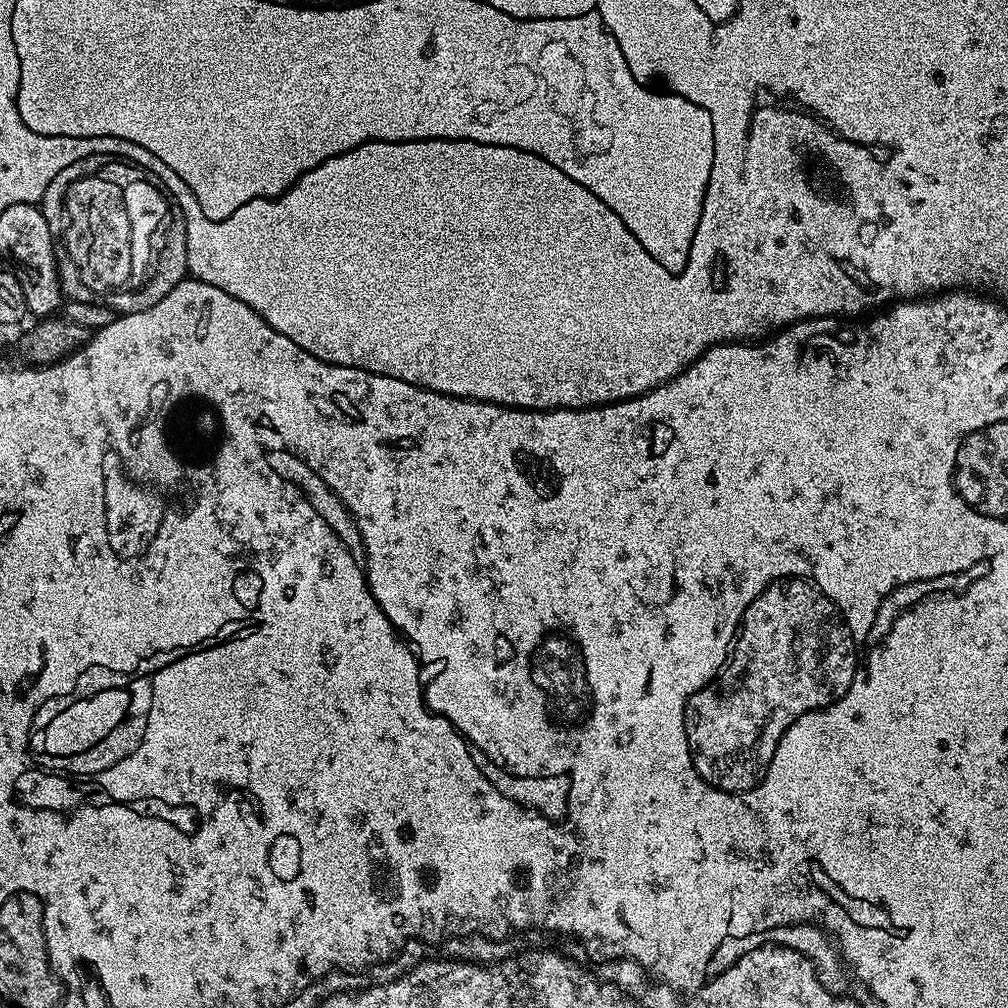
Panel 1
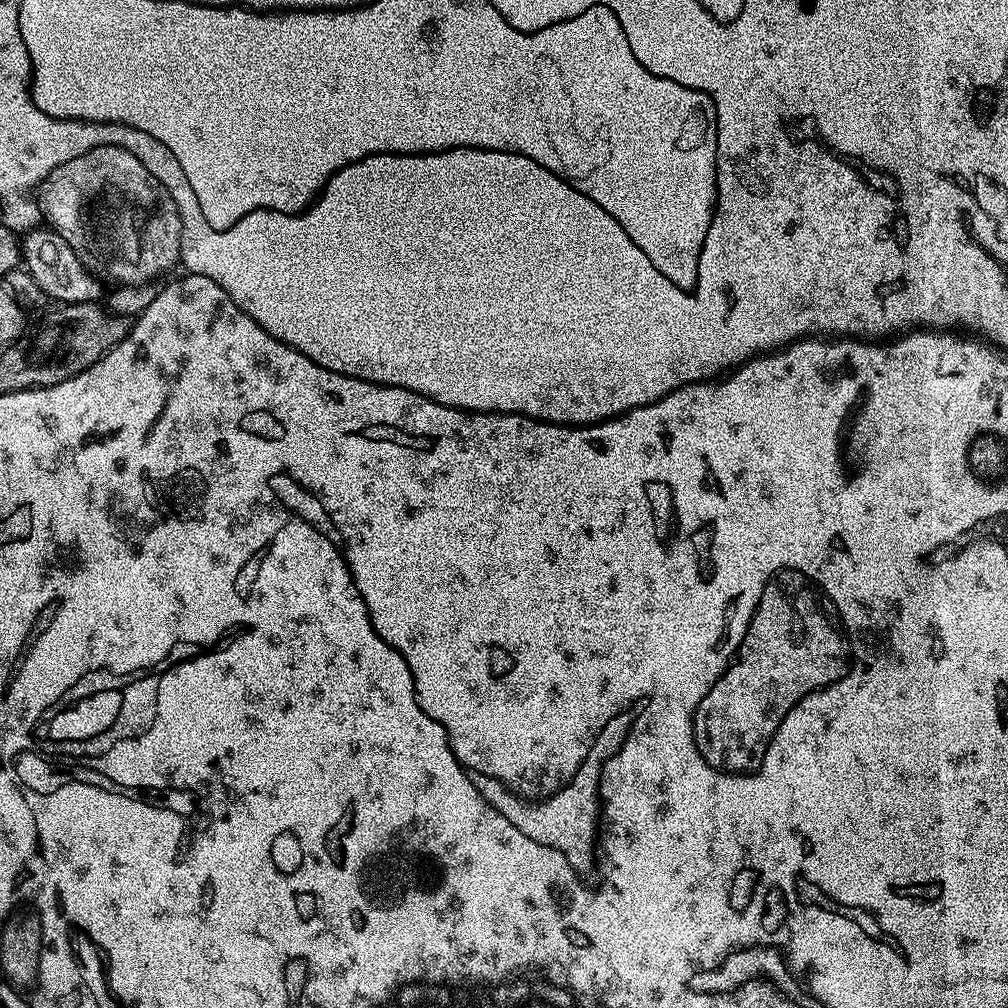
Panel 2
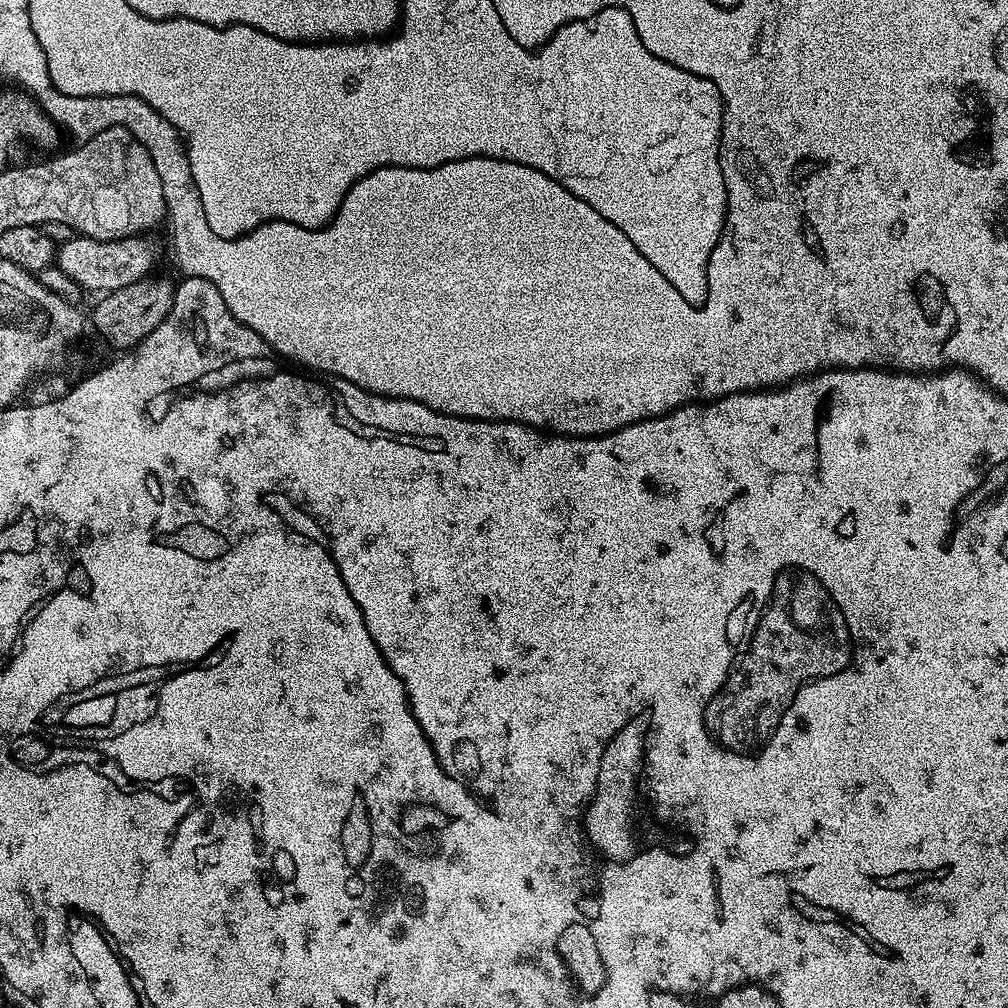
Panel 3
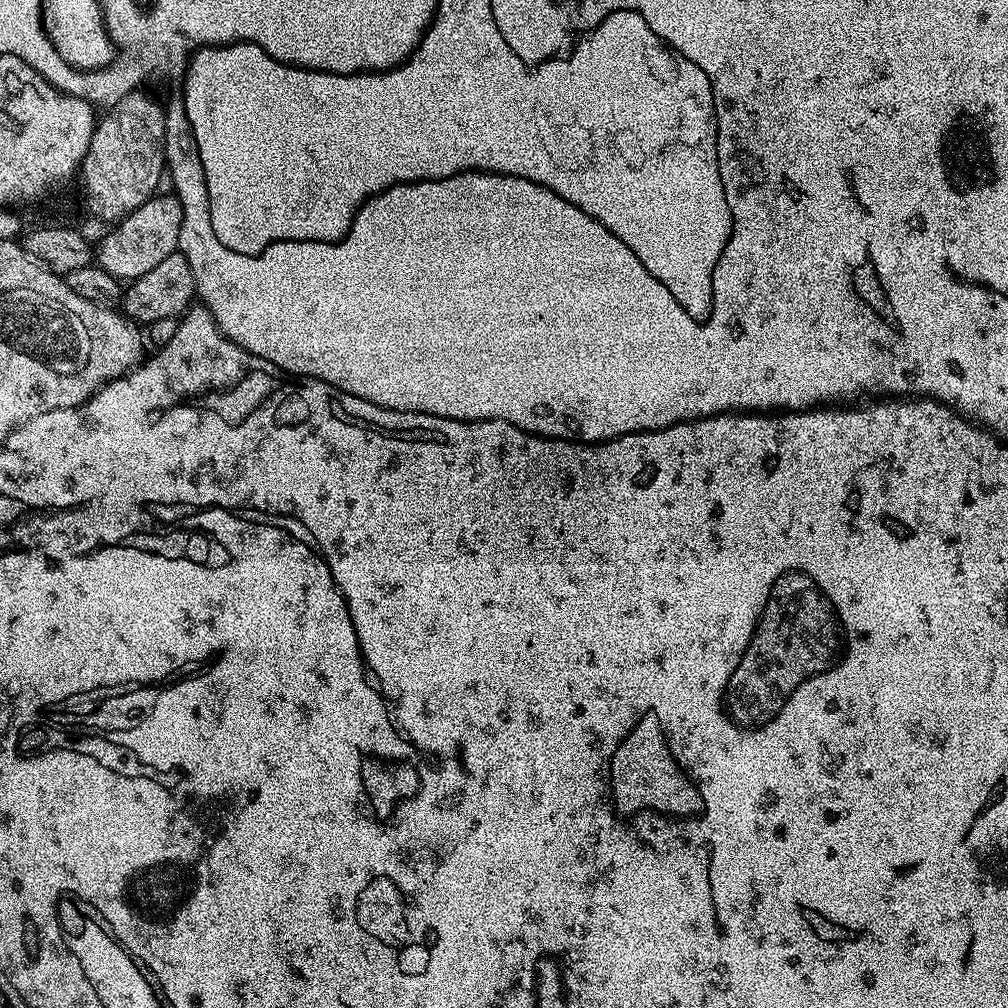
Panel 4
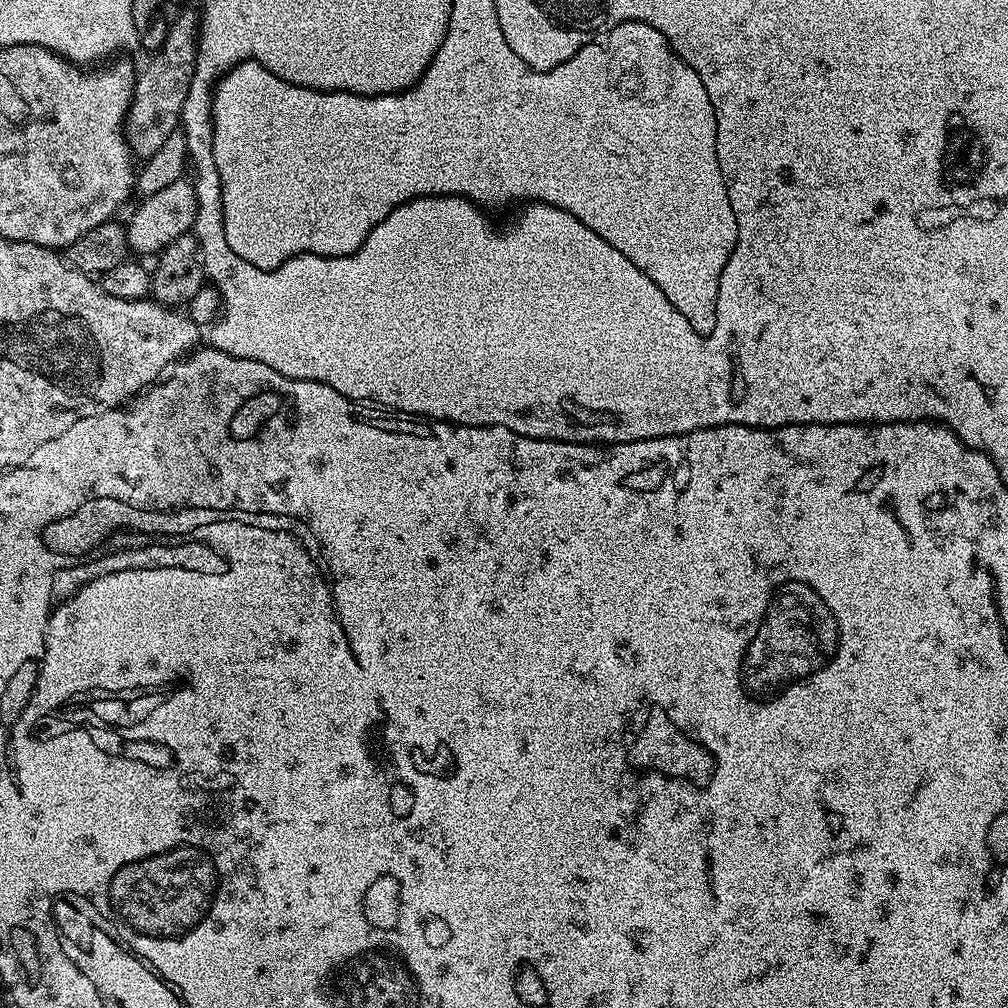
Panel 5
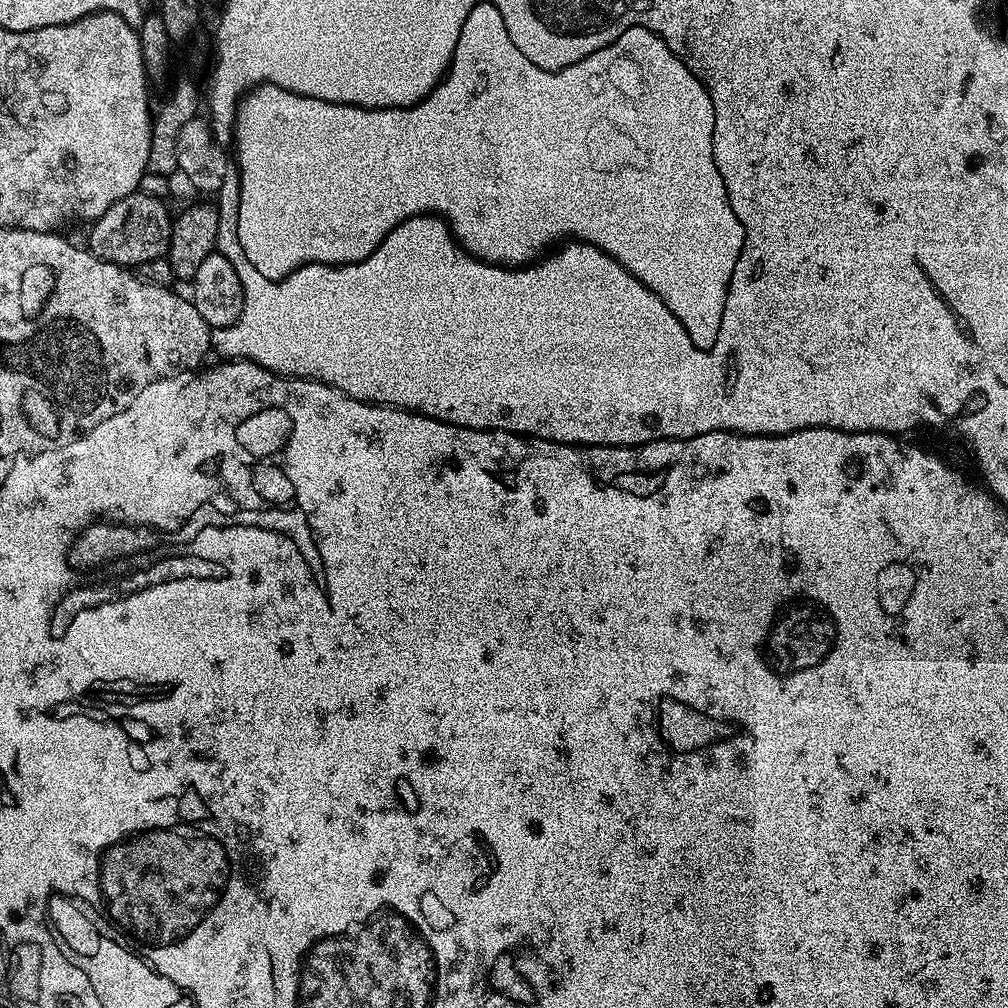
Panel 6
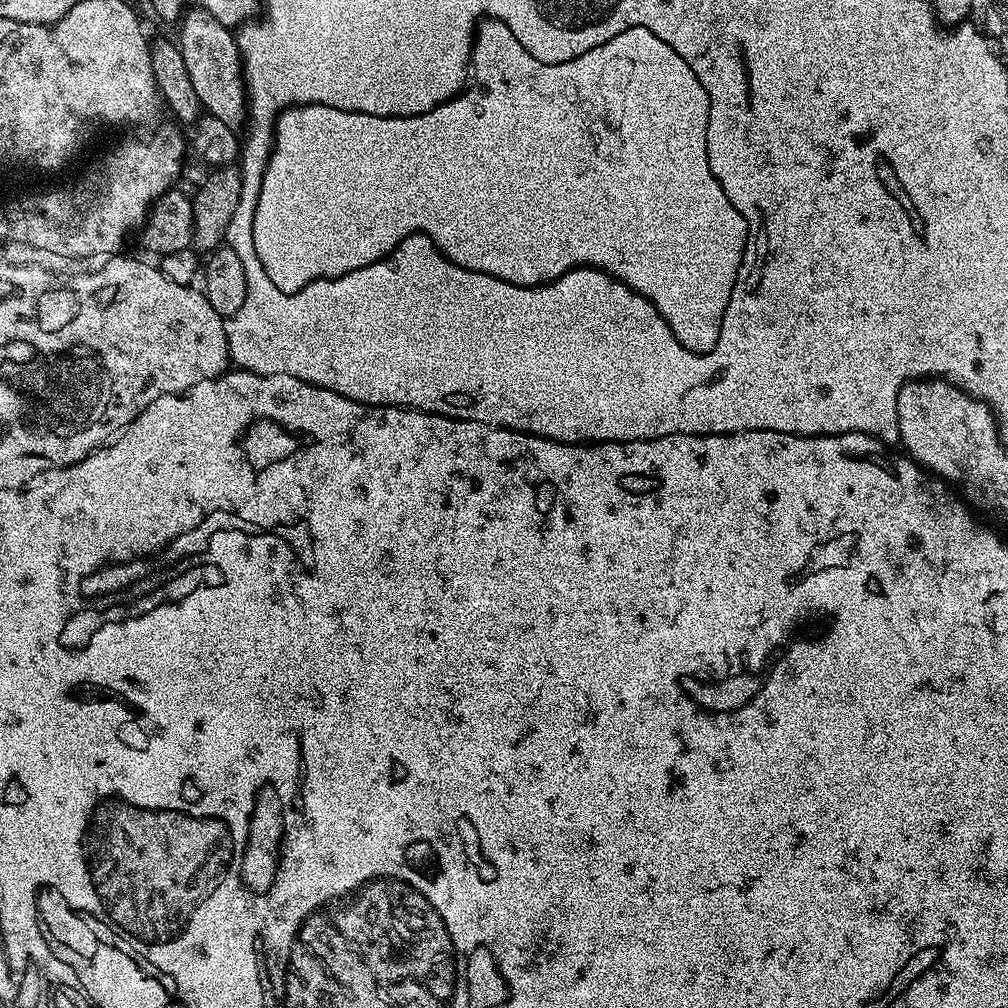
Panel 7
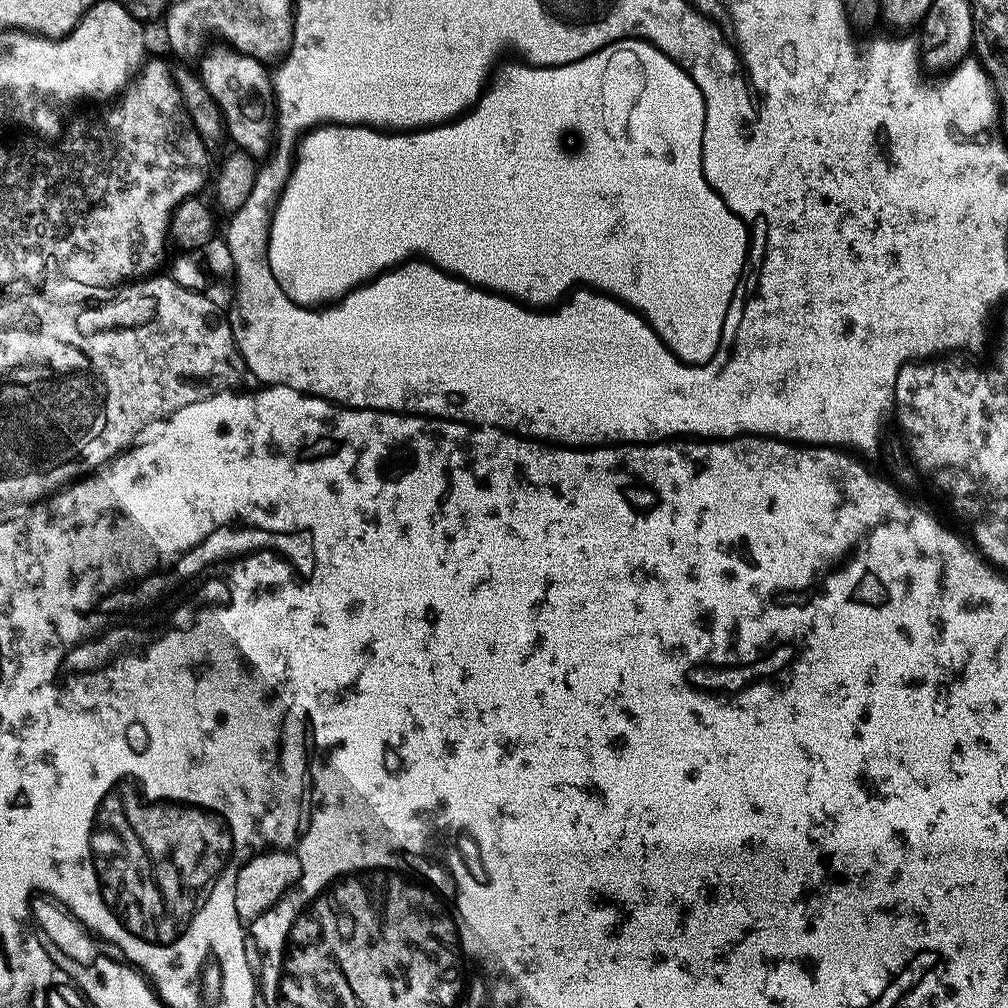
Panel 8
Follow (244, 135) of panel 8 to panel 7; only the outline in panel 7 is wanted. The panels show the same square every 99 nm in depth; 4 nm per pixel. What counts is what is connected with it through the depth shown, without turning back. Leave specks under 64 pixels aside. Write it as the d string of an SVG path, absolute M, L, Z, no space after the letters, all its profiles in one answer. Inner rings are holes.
M189 8L179 21L180 36L178 43L182 62L186 62L186 71L190 74L190 82L198 93L200 107L205 113L218 118L223 125L235 130L245 127L248 114L246 89L244 86L244 69L240 48L236 45L233 29L222 26L210 14L201 8Z

